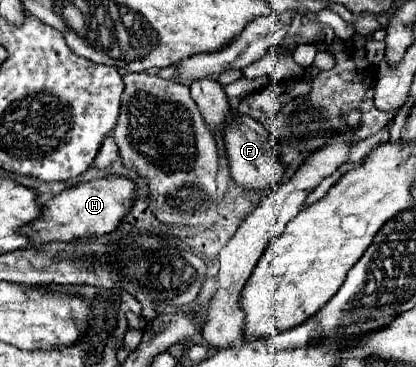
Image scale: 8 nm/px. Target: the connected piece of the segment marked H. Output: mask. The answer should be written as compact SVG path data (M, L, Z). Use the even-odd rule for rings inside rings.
M103 176L89 182L79 182L51 198L37 220L21 228L21 234L33 236L37 244L71 242L83 236L103 236L113 232L135 202L137 184L125 176Z

